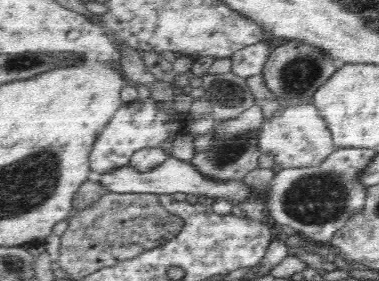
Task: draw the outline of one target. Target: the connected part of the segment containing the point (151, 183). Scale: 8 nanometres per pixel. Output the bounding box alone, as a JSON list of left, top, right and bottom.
[98,156,250,206]

